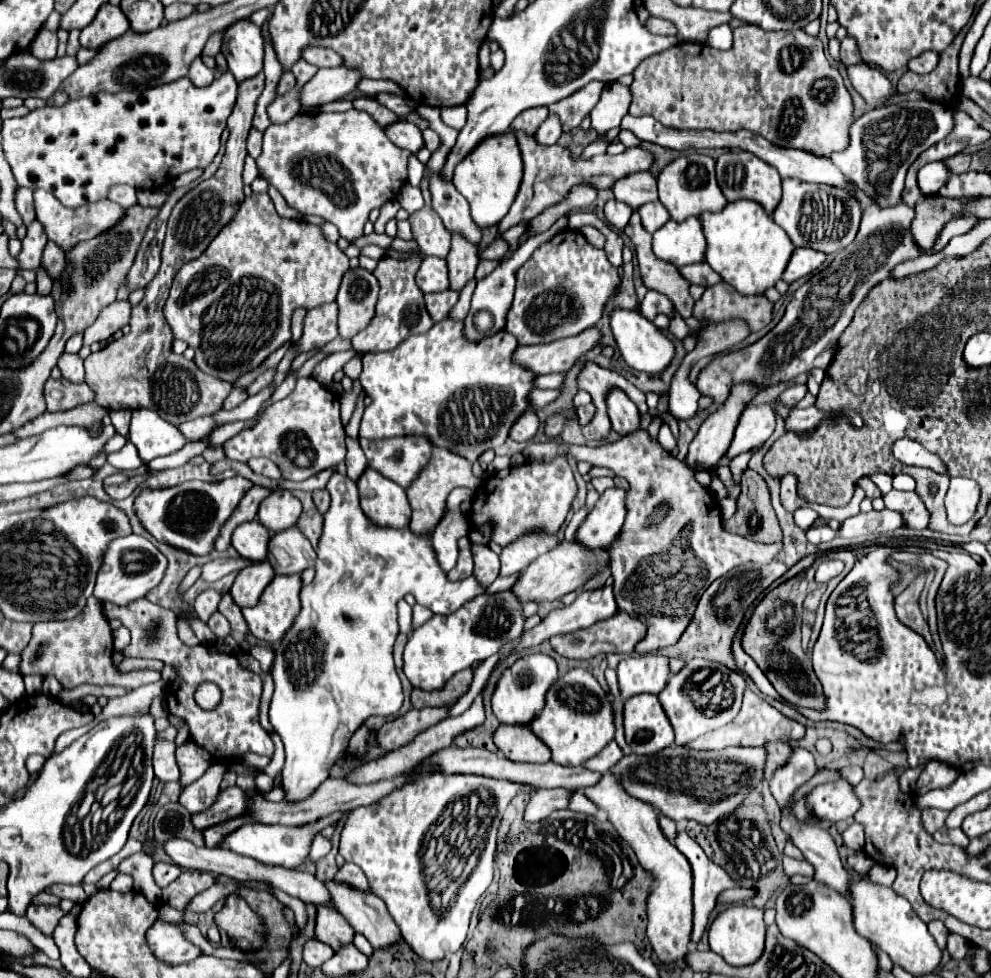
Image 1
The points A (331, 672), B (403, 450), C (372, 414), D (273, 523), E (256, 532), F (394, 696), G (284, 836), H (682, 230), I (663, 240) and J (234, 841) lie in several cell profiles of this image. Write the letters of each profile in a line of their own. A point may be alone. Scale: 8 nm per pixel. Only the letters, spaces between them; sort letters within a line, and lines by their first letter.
A F
B
C
D
E
G J
H I

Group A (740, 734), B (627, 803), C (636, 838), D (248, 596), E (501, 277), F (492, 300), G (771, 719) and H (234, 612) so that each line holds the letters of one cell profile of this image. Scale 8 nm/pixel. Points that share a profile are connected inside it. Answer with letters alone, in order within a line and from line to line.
A G
B C
D
E F
H

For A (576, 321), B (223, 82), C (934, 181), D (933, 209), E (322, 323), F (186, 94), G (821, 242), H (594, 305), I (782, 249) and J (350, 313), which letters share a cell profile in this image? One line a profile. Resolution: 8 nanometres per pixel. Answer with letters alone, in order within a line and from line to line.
A H
B F
C
D
E
G
I
J

